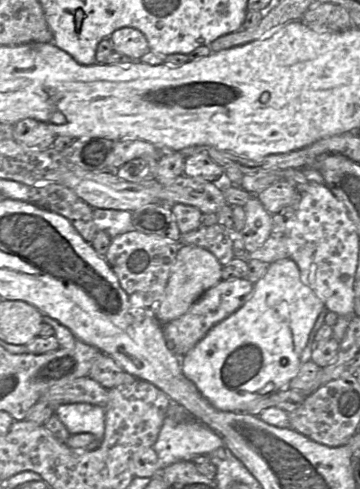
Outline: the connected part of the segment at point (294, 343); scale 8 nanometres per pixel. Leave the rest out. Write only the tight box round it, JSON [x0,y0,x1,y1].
[181,258,324,412]

